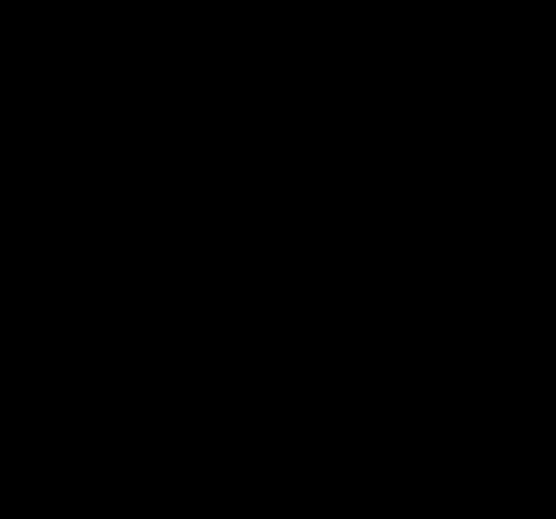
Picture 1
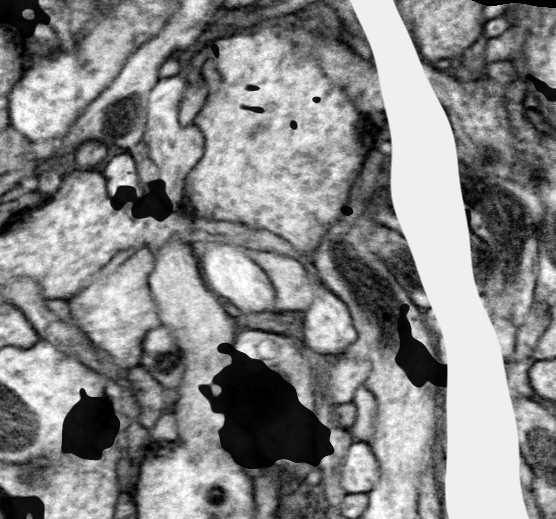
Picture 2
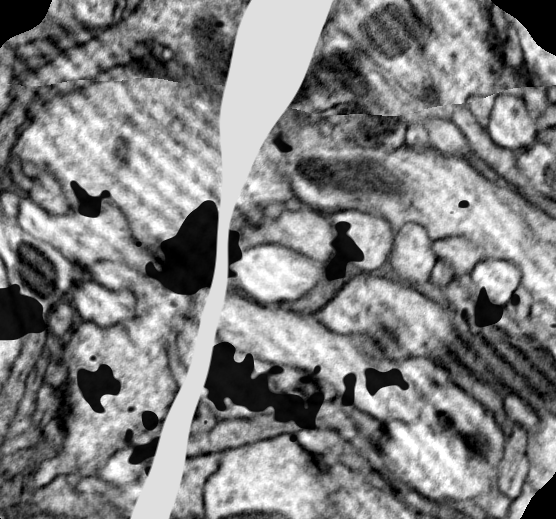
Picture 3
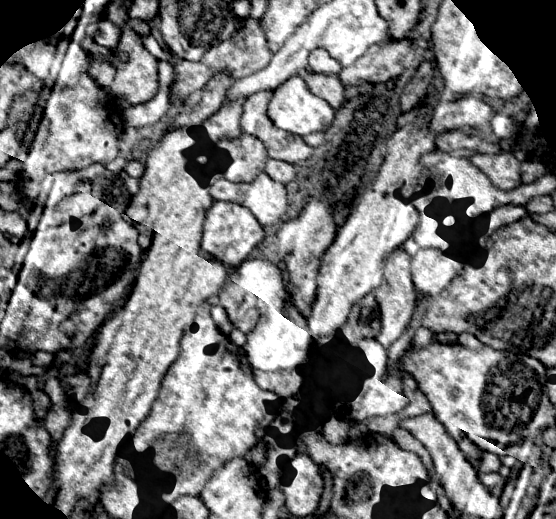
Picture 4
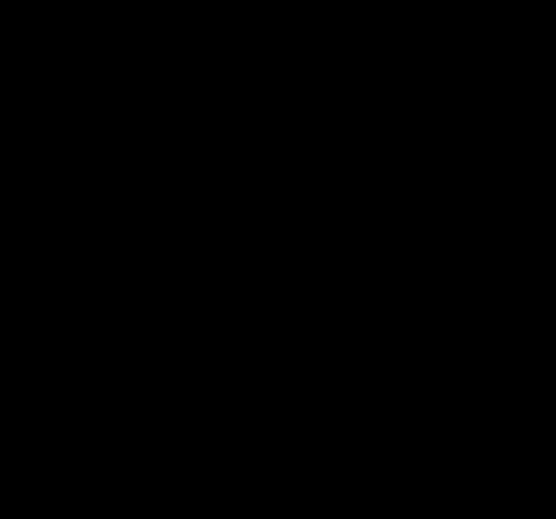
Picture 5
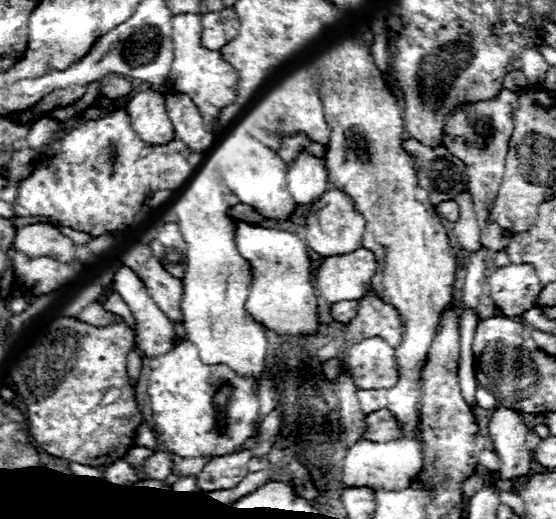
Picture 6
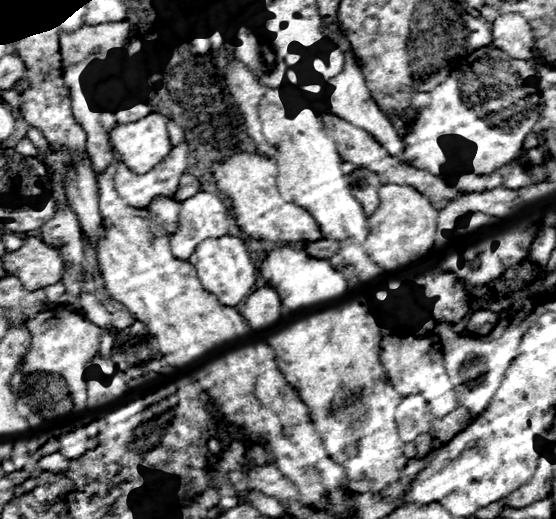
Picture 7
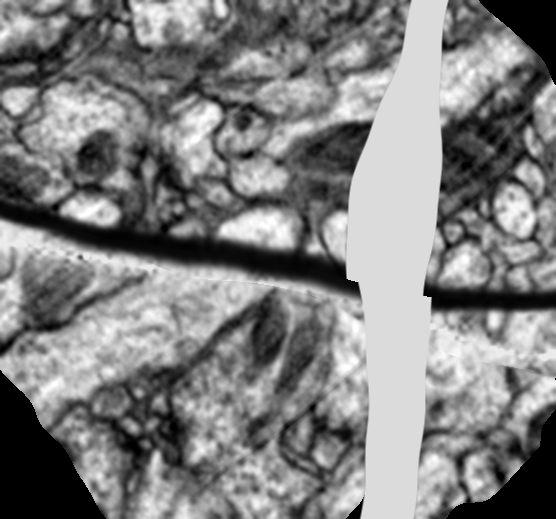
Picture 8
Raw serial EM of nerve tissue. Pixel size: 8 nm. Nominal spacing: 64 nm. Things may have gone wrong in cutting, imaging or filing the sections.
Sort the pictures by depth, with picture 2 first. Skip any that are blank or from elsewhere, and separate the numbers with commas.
2, 3, 6, 7, 4, 8

